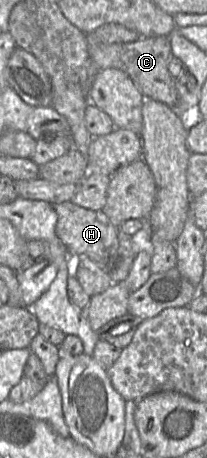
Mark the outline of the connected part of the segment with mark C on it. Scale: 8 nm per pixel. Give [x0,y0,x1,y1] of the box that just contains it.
[88,36,177,107]

